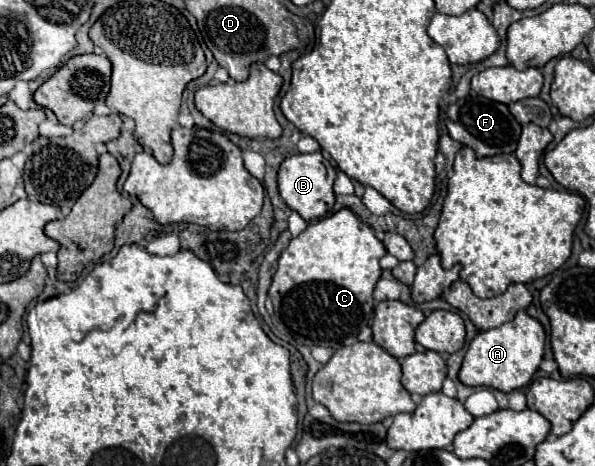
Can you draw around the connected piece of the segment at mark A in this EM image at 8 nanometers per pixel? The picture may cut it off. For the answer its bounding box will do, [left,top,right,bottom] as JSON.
[459,310,545,392]

